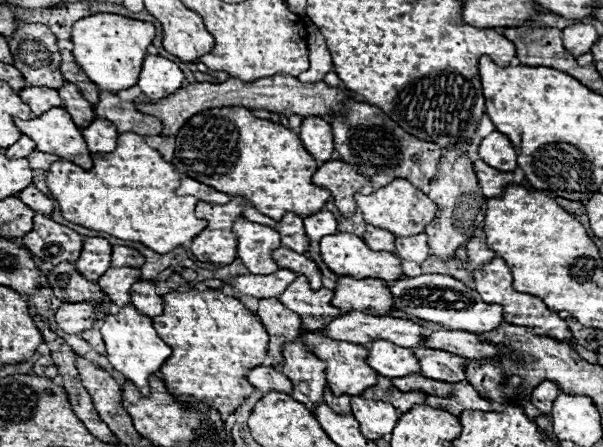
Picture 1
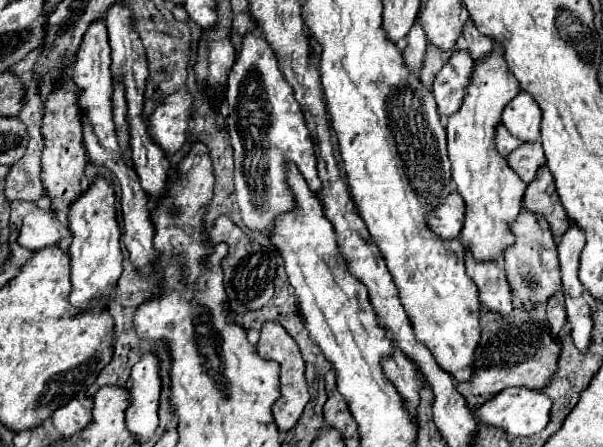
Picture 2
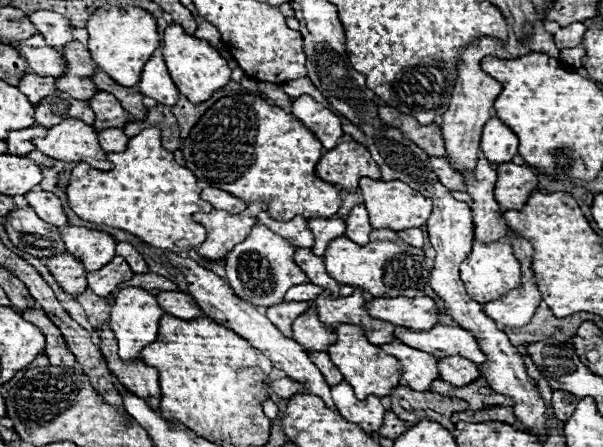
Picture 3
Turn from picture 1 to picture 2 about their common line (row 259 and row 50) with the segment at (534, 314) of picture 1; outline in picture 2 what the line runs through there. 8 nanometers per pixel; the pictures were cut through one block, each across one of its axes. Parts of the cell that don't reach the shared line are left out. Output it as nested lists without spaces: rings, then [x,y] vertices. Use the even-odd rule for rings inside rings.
[[[496,44],[492,54],[478,62],[474,66],[472,72],[472,84],[466,90],[464,96],[464,104],[462,108],[450,116],[448,126],[446,126],[446,134],[448,134],[448,158],[452,162],[452,180],[456,184],[456,190],[462,194],[464,202],[466,202],[466,220],[464,220],[464,228],[460,232],[460,240],[464,244],[464,250],[470,252],[474,256],[474,260],[494,260],[500,262],[502,252],[506,248],[510,248],[510,244],[514,244],[514,234],[510,234],[510,224],[514,222],[514,218],[520,214],[522,210],[522,196],[526,190],[526,184],[514,176],[514,170],[508,166],[506,158],[502,158],[496,150],[494,150],[494,128],[500,122],[500,112],[502,108],[520,92],[518,80],[510,74],[504,58],[502,58],[502,48]]]

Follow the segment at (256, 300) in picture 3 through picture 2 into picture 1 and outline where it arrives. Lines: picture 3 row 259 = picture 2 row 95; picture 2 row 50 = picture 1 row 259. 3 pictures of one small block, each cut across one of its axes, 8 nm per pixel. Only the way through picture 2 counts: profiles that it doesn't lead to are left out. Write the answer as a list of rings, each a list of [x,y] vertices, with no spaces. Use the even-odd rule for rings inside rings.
[[[240,218],[234,222],[234,232],[238,236],[238,258],[250,274],[274,274],[274,270],[280,270],[270,258],[270,254],[282,246],[276,230]]]

